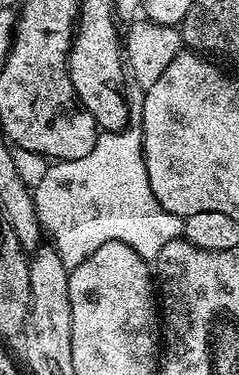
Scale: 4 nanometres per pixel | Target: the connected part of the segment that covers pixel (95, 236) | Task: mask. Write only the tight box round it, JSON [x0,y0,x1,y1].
[34,82,185,270]

